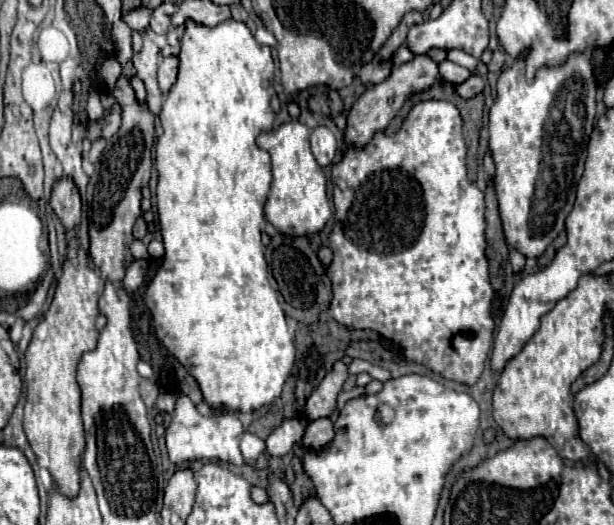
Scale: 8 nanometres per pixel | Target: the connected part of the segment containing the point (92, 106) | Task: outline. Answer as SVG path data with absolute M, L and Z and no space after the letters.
M90 89L86 111L88 111L88 117L90 117L92 121L100 119L100 117L102 117L102 113L104 113L104 109L102 109L102 105L100 105L100 99L98 99L98 93L96 93L94 89Z

